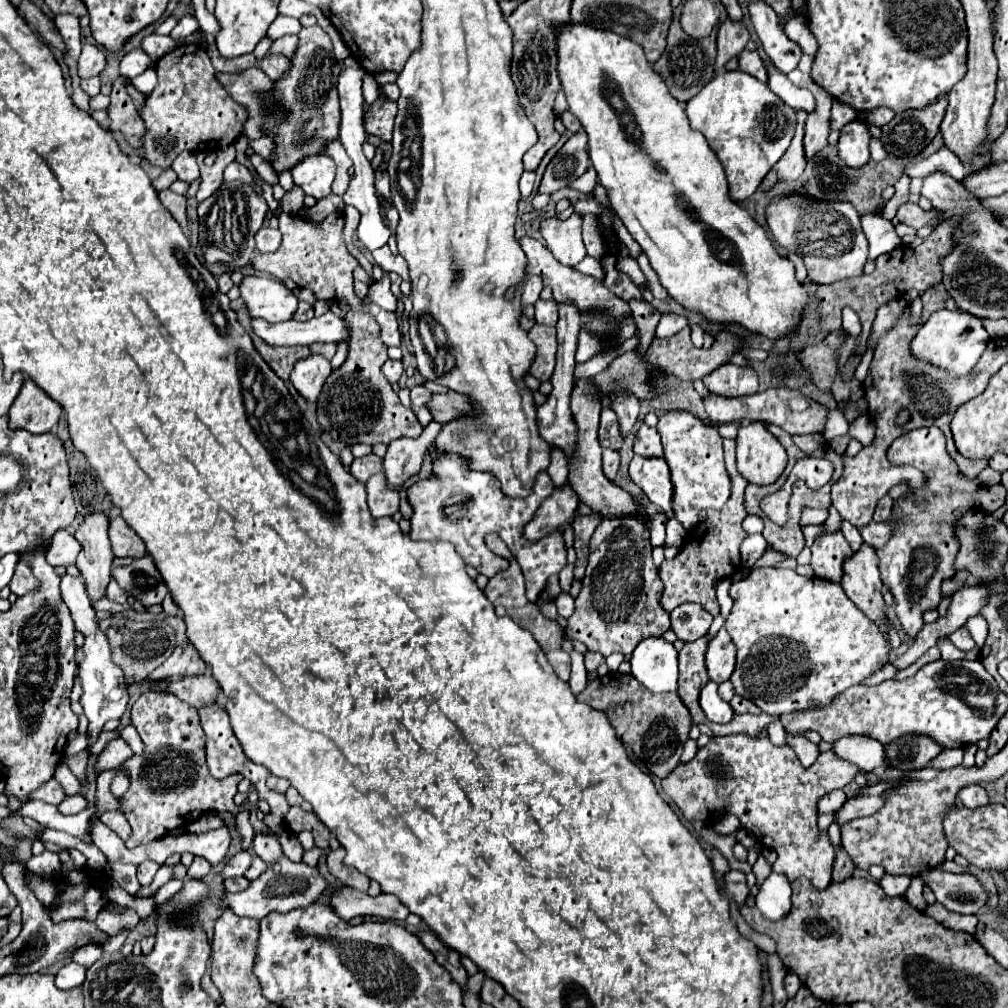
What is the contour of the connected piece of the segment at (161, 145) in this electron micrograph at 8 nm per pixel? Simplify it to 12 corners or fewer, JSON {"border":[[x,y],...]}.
{"border":[[202,46],[156,62],[140,110],[142,158],[166,170],[184,150],[220,150],[246,110]]}

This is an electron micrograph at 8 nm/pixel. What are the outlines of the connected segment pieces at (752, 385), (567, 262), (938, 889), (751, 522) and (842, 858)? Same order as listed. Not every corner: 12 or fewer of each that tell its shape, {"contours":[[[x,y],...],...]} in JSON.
{"contours":[[[726,362],[702,380],[718,396],[758,392],[750,366]],[[582,216],[546,218],[540,232],[564,266],[586,256]],[[942,868],[920,872],[936,902],[976,914],[988,902],[980,880]],[[746,516],[742,528],[746,534],[760,534],[764,520]],[[844,848],[836,850],[832,880],[842,882],[854,874],[854,862]]]}

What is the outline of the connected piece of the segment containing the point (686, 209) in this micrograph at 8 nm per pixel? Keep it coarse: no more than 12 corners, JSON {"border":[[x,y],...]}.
{"border":[[630,38],[558,78],[668,296],[778,340],[810,298]]}

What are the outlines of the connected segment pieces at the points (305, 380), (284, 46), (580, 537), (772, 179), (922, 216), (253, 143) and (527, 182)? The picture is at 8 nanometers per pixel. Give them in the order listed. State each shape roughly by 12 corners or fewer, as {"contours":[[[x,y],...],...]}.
{"contours":[[[318,354],[296,362],[290,382],[316,404],[332,366]],[[292,34],[272,42],[270,52],[280,52],[290,58],[298,38]],[[600,514],[576,516],[574,578],[584,578],[588,542],[600,524]],[[798,112],[796,136],[764,178],[770,190],[780,180],[798,180],[806,158],[802,148],[806,114]],[[902,204],[898,222],[922,228],[940,222],[936,210],[926,212],[918,204]],[[270,138],[250,140],[248,146],[268,160],[272,154]],[[524,172],[520,180],[522,200],[528,200],[534,188],[534,174]]]}

